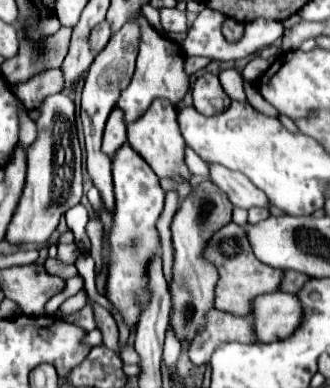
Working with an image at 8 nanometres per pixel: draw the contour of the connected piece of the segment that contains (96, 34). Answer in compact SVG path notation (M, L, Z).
M107 21L99 23L99 25L91 31L91 49L93 49L95 53L99 53L99 51L107 45L109 37L111 37L111 25L109 25Z

